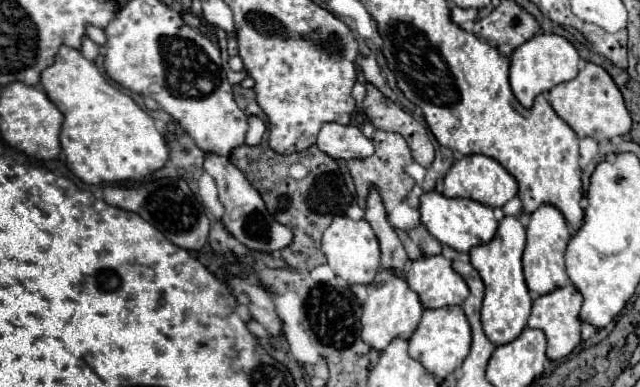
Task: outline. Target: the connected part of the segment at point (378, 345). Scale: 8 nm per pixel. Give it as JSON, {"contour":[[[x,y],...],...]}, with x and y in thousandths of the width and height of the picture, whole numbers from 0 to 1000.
{"contour":[[[592,695],[583,731],[573,736],[573,778],[567,783],[564,814],[564,876],[583,902],[595,907],[617,871],[639,876],[652,850],[661,809],[661,783],[655,762],[633,731],[633,716],[617,711],[614,695]]]}

